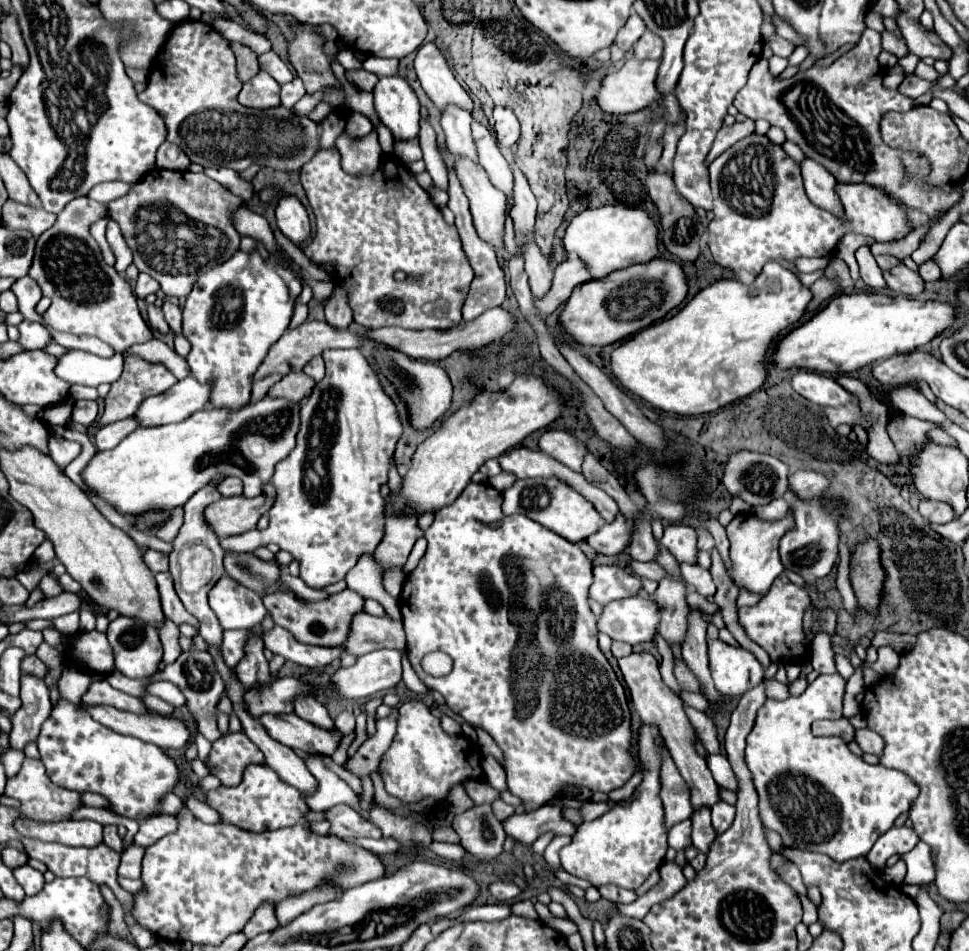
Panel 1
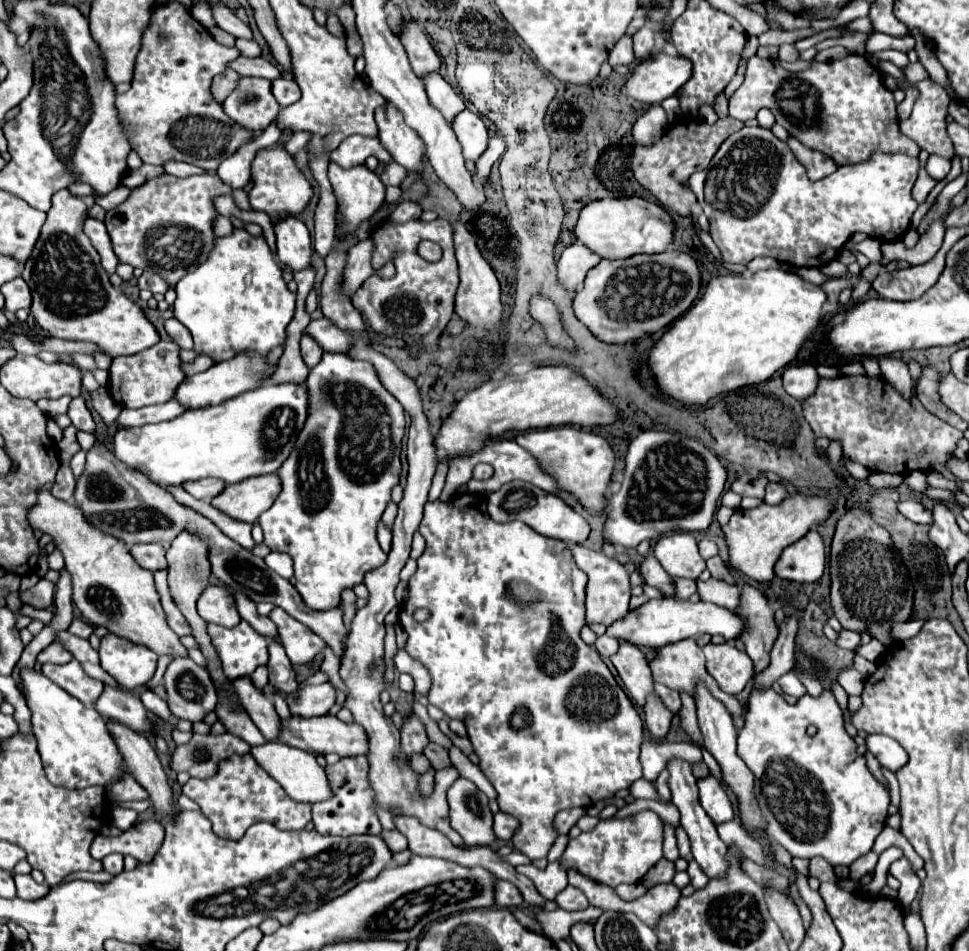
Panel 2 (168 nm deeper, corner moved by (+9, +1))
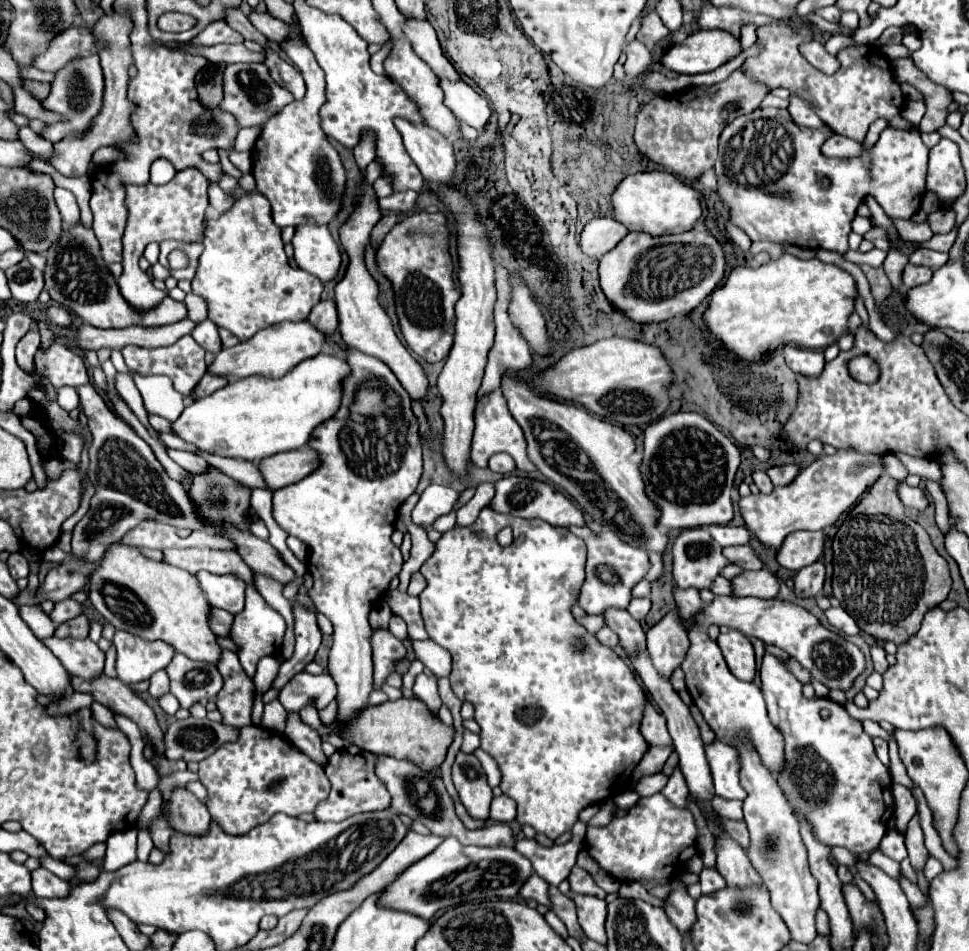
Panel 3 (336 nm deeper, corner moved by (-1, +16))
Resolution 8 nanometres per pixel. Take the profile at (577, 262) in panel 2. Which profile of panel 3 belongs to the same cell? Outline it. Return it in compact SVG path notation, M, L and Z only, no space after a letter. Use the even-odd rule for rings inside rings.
M613 216L593 218L581 232L581 250L589 256L601 258L609 252L629 230Z

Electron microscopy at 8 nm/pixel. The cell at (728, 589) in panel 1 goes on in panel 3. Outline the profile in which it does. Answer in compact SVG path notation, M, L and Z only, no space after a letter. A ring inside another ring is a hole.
M729 546L723 550L723 554L737 566L745 568L745 570L761 570L763 562L759 560L759 556L755 554L755 550L751 546Z

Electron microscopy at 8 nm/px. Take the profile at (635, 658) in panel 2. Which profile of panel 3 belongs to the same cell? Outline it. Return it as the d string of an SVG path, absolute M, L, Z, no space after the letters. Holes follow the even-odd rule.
M607 608L603 612L605 626L609 626L617 636L623 648L645 648L645 632L641 624L621 608Z

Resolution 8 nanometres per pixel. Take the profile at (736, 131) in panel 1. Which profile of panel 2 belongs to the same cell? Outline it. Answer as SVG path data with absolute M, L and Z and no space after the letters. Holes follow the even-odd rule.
M733 117L719 119L715 125L707 125L705 121L695 119L679 119L675 121L665 135L653 143L651 147L635 147L633 159L631 159L631 171L641 187L645 187L665 209L673 213L681 213L683 217L691 215L691 207L697 203L695 193L691 189L681 187L681 181L689 179L689 173L701 171L709 165L711 157L719 149L719 145L739 131L743 127L743 121L737 121Z

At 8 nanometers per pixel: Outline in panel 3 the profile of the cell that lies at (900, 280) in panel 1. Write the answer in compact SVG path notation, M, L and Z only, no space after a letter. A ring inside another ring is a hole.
M907 264L905 270L903 270L903 286L905 288L921 286L921 284L929 282L931 276L933 276L933 270L931 268L919 268L915 264Z

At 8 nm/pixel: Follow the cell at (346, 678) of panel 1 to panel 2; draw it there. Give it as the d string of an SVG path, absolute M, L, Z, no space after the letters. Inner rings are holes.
M321 683L321 685L305 685L301 691L297 691L297 699L287 699L289 709L293 715L303 717L315 717L325 715L335 705L337 691L333 683Z

